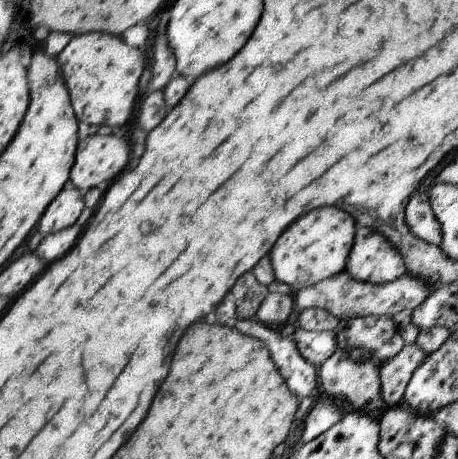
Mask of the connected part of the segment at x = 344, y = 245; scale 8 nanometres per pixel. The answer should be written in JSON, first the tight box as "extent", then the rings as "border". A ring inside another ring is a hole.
{"extent":[270,208,355,292],"border":[[[318,208],[316,212],[308,212],[302,216],[280,236],[280,244],[276,244],[276,252],[270,252],[275,278],[288,284],[293,292],[311,287],[321,280],[340,274],[347,266],[350,258],[352,242],[355,242],[354,220],[340,208]]]}

